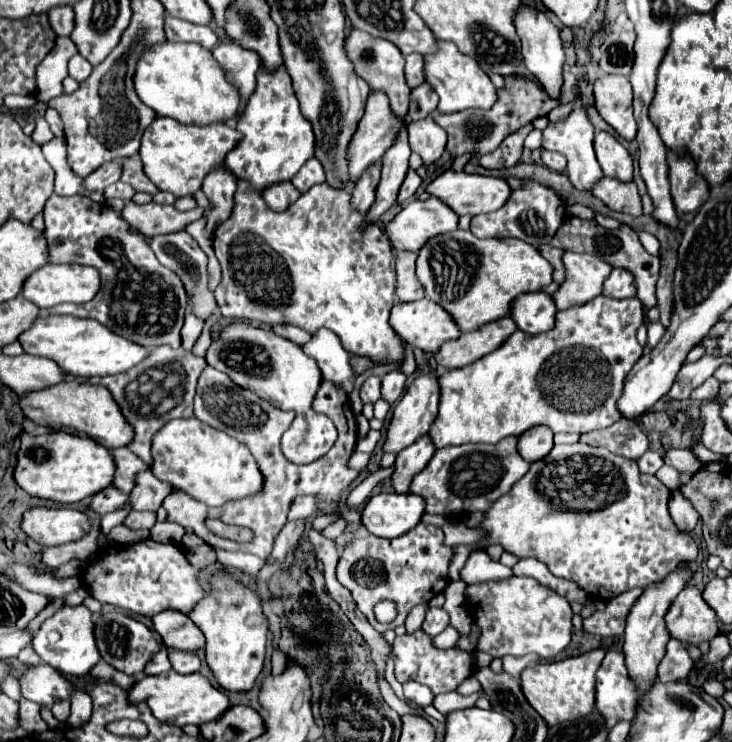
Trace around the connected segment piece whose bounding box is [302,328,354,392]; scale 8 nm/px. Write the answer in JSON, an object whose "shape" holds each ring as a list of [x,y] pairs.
{"shape":[[[320,328],[312,334],[310,342],[306,342],[302,346],[302,350],[316,360],[320,372],[322,372],[322,378],[328,378],[332,382],[340,382],[340,386],[344,386],[344,390],[352,392],[352,368],[348,364],[348,352],[344,350],[340,338],[326,330],[326,328]]]}

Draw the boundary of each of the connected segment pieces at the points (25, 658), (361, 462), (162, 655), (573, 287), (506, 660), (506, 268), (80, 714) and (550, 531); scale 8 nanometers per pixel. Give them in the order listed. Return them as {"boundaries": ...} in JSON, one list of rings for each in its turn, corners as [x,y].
{"boundaries":[[[[31,642],[21,650],[17,658],[21,663],[29,667],[38,665],[40,661],[40,657],[35,653]]],[[[354,451],[349,459],[348,466],[354,469],[365,469],[369,463],[370,455],[367,453]]],[[[162,648],[146,666],[144,666],[144,674],[162,674],[162,672],[168,672],[172,666],[168,662],[168,652],[166,648]]],[[[564,254],[566,282],[554,292],[554,302],[558,310],[568,310],[572,306],[582,306],[592,298],[602,294],[604,280],[610,276],[612,266],[592,254]]],[[[504,656],[502,658],[502,668],[506,672],[510,672],[512,676],[520,676],[522,670],[528,666],[528,664],[534,664],[538,662],[536,656],[524,656],[524,658],[512,658],[512,656]]],[[[454,230],[448,234],[440,234],[430,238],[424,248],[420,250],[418,262],[416,262],[416,274],[420,282],[424,284],[426,296],[444,306],[456,320],[462,332],[478,330],[480,326],[500,320],[510,314],[510,304],[518,294],[524,292],[540,292],[544,286],[552,282],[552,264],[528,242],[522,242],[518,238],[476,238],[470,230]]],[[[74,686],[70,694],[70,702],[72,702],[72,714],[68,718],[68,724],[80,726],[80,722],[88,722],[88,714],[92,714],[92,700],[88,698],[88,694]]],[[[576,442],[576,444],[556,444],[552,448],[552,452],[544,458],[544,460],[536,460],[530,464],[530,470],[524,478],[520,478],[512,490],[504,496],[500,496],[486,512],[484,512],[484,520],[482,524],[478,526],[480,530],[486,532],[486,538],[474,546],[454,546],[454,556],[450,560],[450,580],[458,580],[458,572],[460,568],[466,564],[468,556],[474,552],[474,550],[484,550],[488,548],[490,544],[500,544],[506,552],[514,554],[516,558],[536,558],[540,562],[544,562],[548,566],[548,570],[558,576],[558,578],[566,578],[566,580],[574,580],[588,596],[592,596],[594,600],[610,600],[630,588],[636,588],[636,586],[648,586],[648,584],[654,584],[654,582],[662,582],[672,570],[680,568],[680,566],[688,566],[696,560],[696,554],[698,554],[698,546],[696,542],[692,540],[692,536],[688,532],[680,532],[676,528],[676,524],[672,522],[670,514],[668,514],[668,502],[670,499],[670,490],[656,478],[656,476],[648,476],[648,474],[642,474],[638,470],[638,464],[634,460],[628,460],[628,458],[622,458],[622,456],[616,456],[612,454],[610,450],[604,450],[604,448],[596,448],[596,446],[588,446],[588,444],[582,444],[582,442]]]]}

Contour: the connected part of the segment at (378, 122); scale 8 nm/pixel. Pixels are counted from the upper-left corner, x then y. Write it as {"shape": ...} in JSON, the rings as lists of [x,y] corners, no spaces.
{"shape":[[[380,92],[370,94],[364,116],[348,144],[348,172],[352,184],[370,164],[380,160],[388,144],[392,144],[392,138],[396,138],[396,130],[400,130],[400,122],[392,118],[392,110],[388,110],[388,96]]]}

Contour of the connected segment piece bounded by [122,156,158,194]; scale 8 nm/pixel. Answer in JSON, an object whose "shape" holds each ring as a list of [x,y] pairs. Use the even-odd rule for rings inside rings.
{"shape":[[[138,156],[122,158],[122,182],[130,184],[136,192],[150,192],[150,194],[158,192],[156,186],[152,186],[152,182],[146,178]]]}

